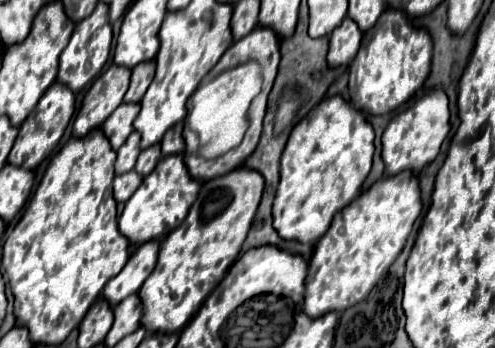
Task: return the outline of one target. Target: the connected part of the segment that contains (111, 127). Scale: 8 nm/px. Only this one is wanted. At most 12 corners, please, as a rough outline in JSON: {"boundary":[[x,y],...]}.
{"boundary":[[121,104],[105,120],[113,150],[129,138],[139,104]]}

